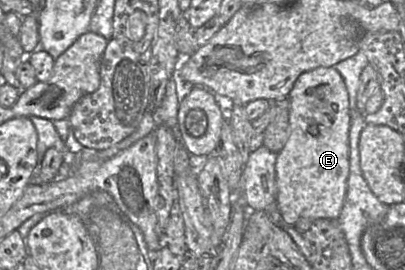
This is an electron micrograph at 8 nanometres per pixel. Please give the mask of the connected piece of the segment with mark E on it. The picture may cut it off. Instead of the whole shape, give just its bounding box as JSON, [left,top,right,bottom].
[276,67,351,227]

